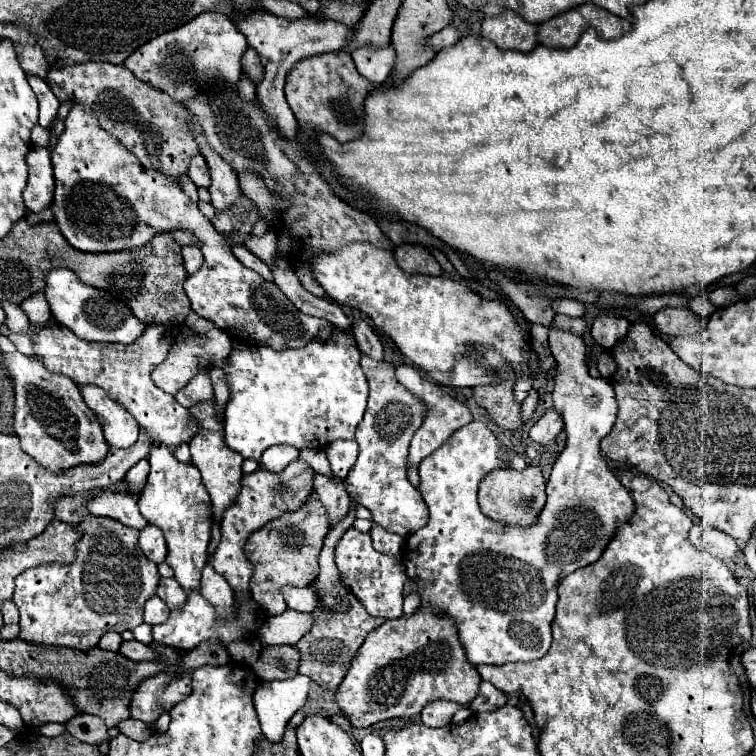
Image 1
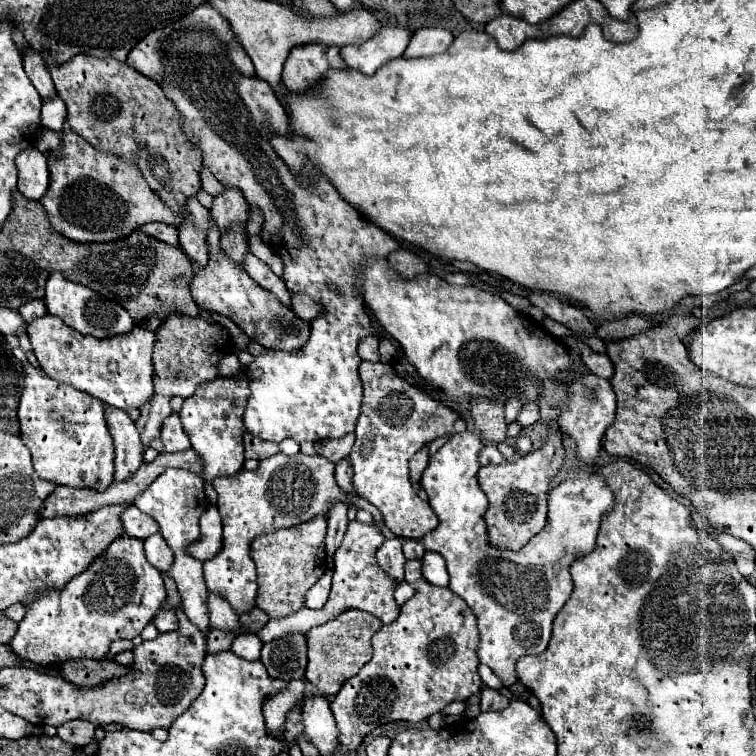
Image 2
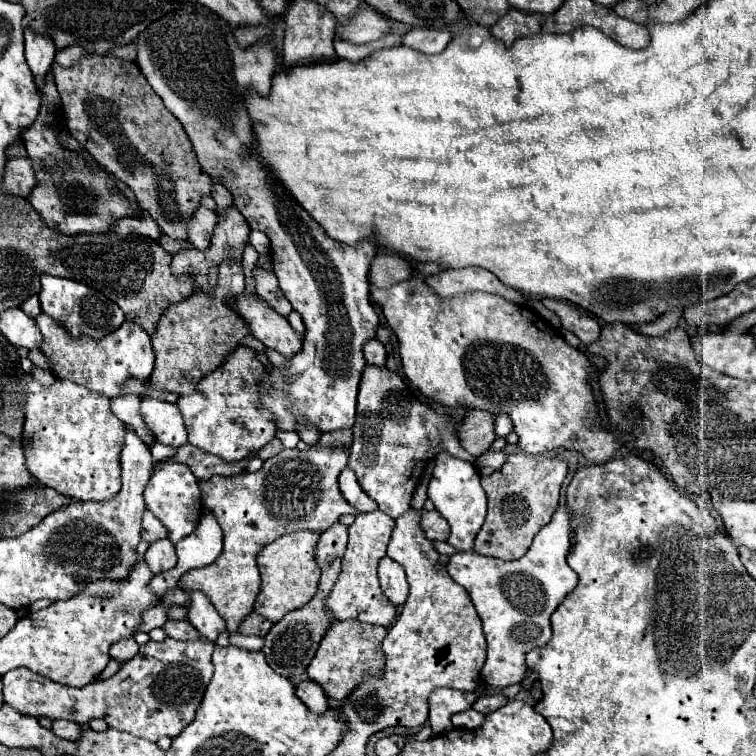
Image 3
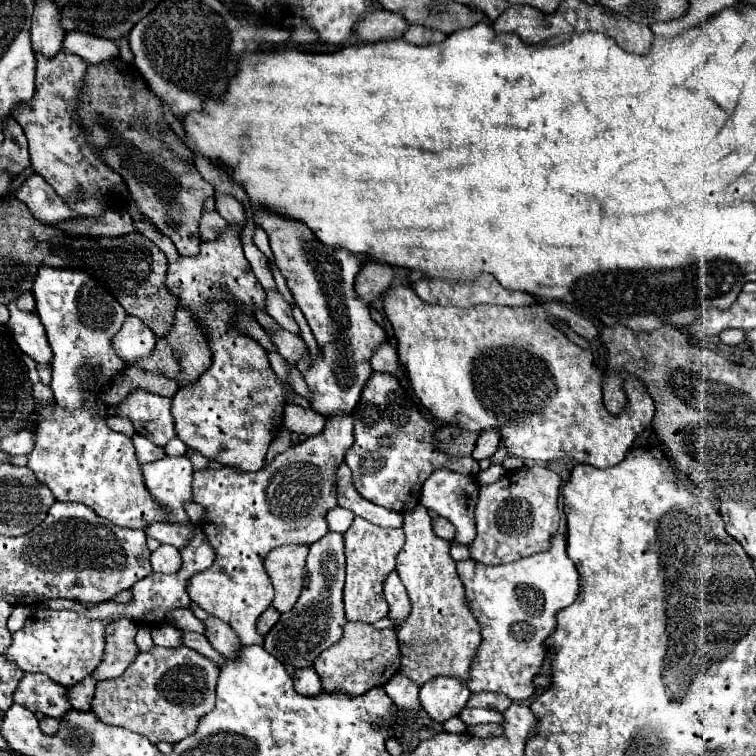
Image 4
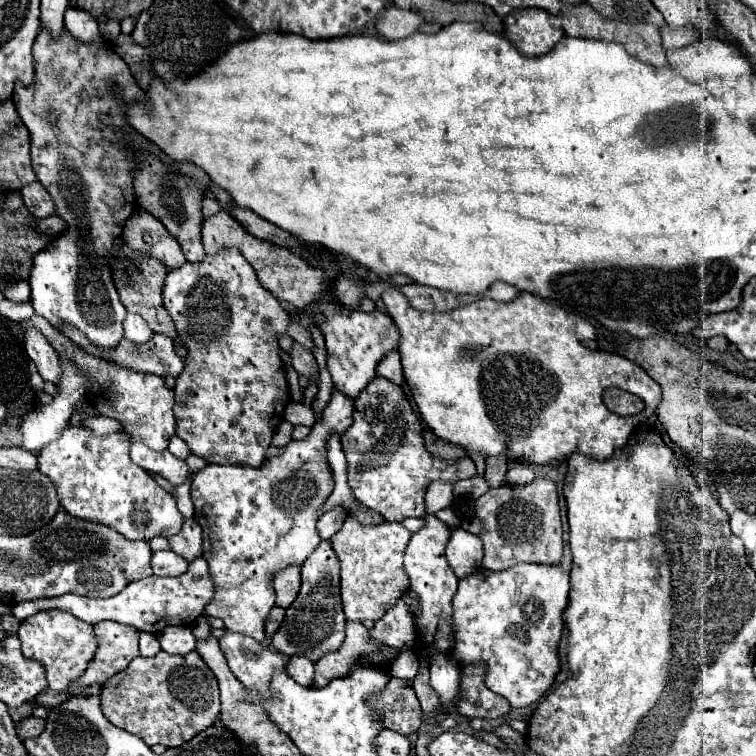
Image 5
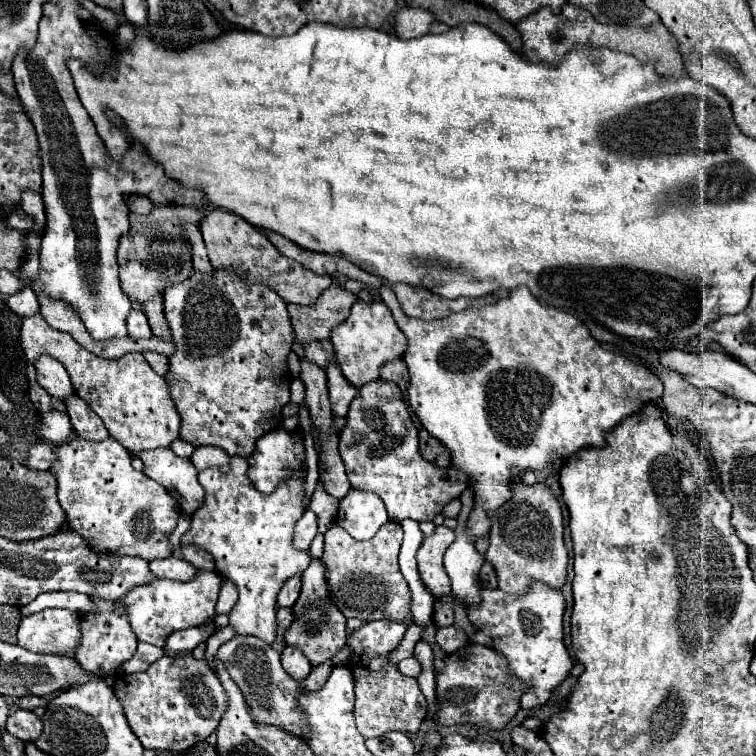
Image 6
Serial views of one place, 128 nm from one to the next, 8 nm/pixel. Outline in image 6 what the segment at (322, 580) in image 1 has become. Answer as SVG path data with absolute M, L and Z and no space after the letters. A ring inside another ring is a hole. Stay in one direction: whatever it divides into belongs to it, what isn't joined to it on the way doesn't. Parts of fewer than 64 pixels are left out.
M324 662L324 664L320 664L320 666L314 666L312 672L308 674L308 678L304 680L304 686L302 686L302 688L304 688L304 690L320 690L320 688L326 684L332 668L334 668L332 662Z

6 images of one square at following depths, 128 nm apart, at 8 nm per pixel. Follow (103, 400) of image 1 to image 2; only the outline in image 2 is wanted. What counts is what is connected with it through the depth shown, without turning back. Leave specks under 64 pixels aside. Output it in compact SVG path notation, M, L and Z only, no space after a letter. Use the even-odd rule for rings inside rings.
M108 406L104 410L104 416L108 422L108 430L114 440L114 446L116 446L114 480L124 480L124 478L132 476L142 464L144 450L140 448L138 430L134 426L134 420L124 410Z

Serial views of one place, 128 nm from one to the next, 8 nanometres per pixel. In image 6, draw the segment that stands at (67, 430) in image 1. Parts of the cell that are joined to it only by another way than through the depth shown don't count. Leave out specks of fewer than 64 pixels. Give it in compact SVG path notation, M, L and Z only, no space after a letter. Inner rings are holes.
M72 436L56 446L54 452L56 460L50 472L58 480L60 506L66 512L68 526L80 532L92 548L98 552L110 550L116 554L140 556L148 562L172 556L168 536L174 532L180 516L178 502L164 486L134 470L132 456L124 446L114 438L90 442Z

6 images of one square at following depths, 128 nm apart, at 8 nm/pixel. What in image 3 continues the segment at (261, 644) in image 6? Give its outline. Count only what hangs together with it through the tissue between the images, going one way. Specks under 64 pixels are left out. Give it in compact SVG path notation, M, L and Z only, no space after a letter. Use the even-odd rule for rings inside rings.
M186 590L186 594L190 596L190 606L188 606L188 622L208 640L216 640L216 636L226 630L226 622L222 620L222 616L216 612L216 608L212 606L210 598L200 592L200 590Z

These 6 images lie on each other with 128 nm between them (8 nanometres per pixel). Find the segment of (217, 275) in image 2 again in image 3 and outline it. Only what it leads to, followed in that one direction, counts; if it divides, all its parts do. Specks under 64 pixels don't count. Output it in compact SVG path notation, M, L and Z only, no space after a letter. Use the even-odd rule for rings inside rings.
M246 290L238 294L232 308L248 324L250 334L260 340L266 348L278 350L280 354L294 356L302 348L302 336L290 326L290 322L270 308L260 296L248 294Z

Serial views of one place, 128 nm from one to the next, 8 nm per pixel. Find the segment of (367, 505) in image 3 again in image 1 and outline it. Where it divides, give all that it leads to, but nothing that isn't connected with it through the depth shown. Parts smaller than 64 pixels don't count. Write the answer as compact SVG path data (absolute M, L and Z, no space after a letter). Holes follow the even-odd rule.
M334 440L332 444L328 444L328 450L324 452L330 460L334 476L344 480L358 458L358 444L356 440Z

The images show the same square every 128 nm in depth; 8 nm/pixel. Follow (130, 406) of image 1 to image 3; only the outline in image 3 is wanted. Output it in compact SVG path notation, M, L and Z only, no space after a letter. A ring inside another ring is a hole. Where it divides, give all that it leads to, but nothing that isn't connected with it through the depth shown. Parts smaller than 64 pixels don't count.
M40 314L36 318L36 326L42 332L42 354L50 362L50 370L56 378L72 380L88 390L104 394L108 398L124 396L124 384L130 378L140 382L148 382L154 368L154 352L150 344L150 336L134 322L124 322L116 332L104 336L102 340L94 340L90 336L72 338L54 318L48 314Z

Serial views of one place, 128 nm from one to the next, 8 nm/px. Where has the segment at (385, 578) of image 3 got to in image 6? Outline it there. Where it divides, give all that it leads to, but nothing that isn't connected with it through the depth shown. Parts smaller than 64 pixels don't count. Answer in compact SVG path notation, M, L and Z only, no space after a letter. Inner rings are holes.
M378 620L362 624L348 636L348 646L354 652L348 660L348 668L356 672L356 726L364 738L374 738L388 730L414 734L420 730L426 716L426 700L416 680L402 676L396 670L396 664L390 664L386 658L388 652L402 642L406 628L404 622Z

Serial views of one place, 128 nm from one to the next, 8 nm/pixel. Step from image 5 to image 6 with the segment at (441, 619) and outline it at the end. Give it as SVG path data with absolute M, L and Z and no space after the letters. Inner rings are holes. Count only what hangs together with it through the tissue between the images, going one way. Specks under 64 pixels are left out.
M436 526L432 536L424 536L416 554L420 580L424 582L428 592L434 596L434 600L440 600L442 596L452 592L450 576L446 574L442 564L444 550L448 544L452 544L452 540L454 540L454 530L446 526Z

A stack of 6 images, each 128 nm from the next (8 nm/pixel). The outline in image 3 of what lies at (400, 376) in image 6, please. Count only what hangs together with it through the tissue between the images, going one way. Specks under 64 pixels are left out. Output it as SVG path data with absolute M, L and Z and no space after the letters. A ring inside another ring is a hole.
M372 338L364 344L364 358L366 358L366 362L370 362L374 366L384 366L386 364L386 348L376 338Z

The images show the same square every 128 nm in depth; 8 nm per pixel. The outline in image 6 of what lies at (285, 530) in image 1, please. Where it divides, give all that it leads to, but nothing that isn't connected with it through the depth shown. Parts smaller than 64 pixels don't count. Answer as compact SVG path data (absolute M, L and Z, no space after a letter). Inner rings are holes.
M292 576L284 582L284 586L280 588L280 594L278 594L278 606L286 606L286 608L292 608L292 604L296 602L298 594L300 594L300 586L302 586L302 580L300 576Z

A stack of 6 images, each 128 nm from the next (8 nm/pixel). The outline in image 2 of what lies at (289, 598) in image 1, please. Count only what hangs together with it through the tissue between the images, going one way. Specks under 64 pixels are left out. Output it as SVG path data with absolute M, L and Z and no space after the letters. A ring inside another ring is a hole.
M326 570L324 576L306 592L304 604L308 608L312 608L312 610L324 608L324 602L328 600L328 594L330 594L330 580L332 580L332 570Z

